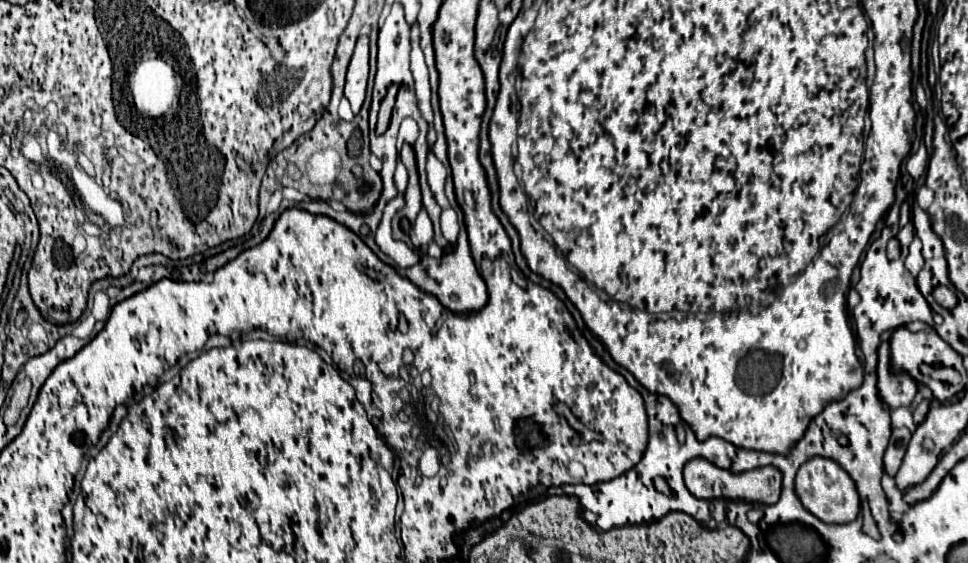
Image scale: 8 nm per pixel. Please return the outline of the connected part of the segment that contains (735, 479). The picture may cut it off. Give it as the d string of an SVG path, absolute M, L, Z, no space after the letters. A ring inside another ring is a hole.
M691 459L685 469L683 469L683 477L685 477L685 485L687 489L699 497L699 499L717 499L717 497L725 497L725 499L743 499L743 501L759 501L759 503L775 503L779 499L781 493L781 473L775 467L759 467L747 473L739 473L733 475L731 471L725 471L713 463L709 463L707 459Z

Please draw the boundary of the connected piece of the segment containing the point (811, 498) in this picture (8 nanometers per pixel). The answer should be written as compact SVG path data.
M811 457L799 467L795 477L795 493L801 499L803 507L823 523L851 523L857 519L861 511L861 501L855 481L839 463L827 457Z

